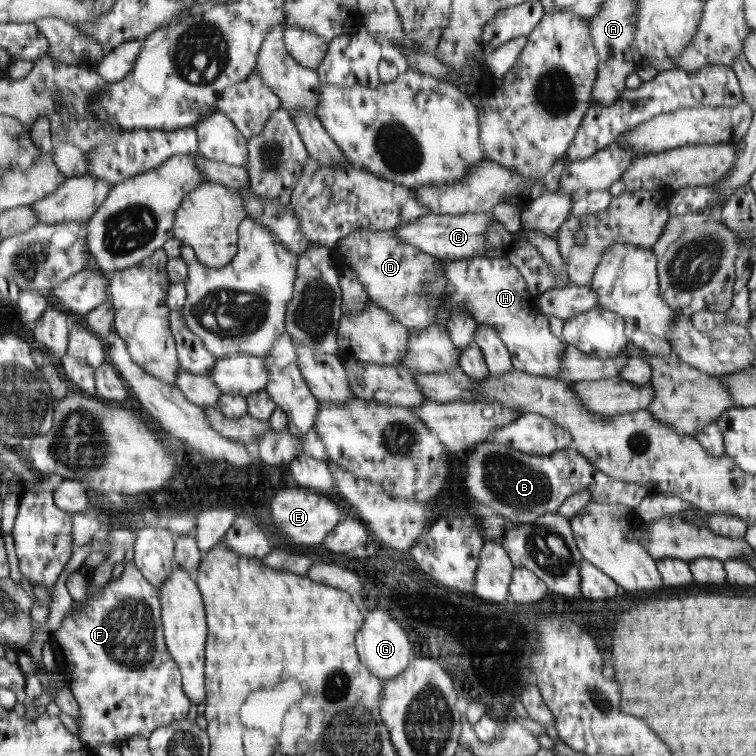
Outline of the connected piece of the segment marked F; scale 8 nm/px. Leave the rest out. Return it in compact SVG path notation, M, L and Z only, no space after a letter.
M133 560L124 562L121 566L122 572L112 577L103 588L98 588L93 583L93 574L85 576L87 587L87 598L82 603L80 612L82 614L74 615L67 613L62 620L61 627L57 629L49 643L58 658L58 665L63 670L67 677L67 687L72 691L73 698L79 703L80 715L76 718L76 723L79 726L79 735L82 737L82 742L90 747L96 748L100 743L117 744L129 739L132 736L140 736L149 738L157 728L166 726L174 721L180 721L182 718L187 718L188 710L190 710L190 700L185 696L185 690L182 684L182 677L179 666L174 662L168 645L166 645L165 624L162 624L162 596L159 595L159 588L150 582L141 570L134 564Z

